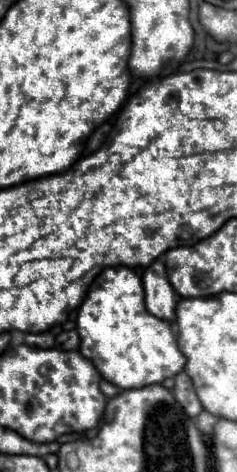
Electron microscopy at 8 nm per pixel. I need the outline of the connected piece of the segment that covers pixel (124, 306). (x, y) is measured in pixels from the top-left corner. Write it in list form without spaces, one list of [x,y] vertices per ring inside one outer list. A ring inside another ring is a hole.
[[[108,267],[94,279],[88,297],[80,305],[76,329],[82,339],[80,353],[94,363],[94,367],[100,371],[100,375],[106,381],[114,383],[120,389],[136,389],[136,387],[162,383],[168,377],[176,377],[186,365],[186,357],[178,349],[176,337],[172,333],[172,325],[146,311],[142,281],[138,273],[130,267]]]

